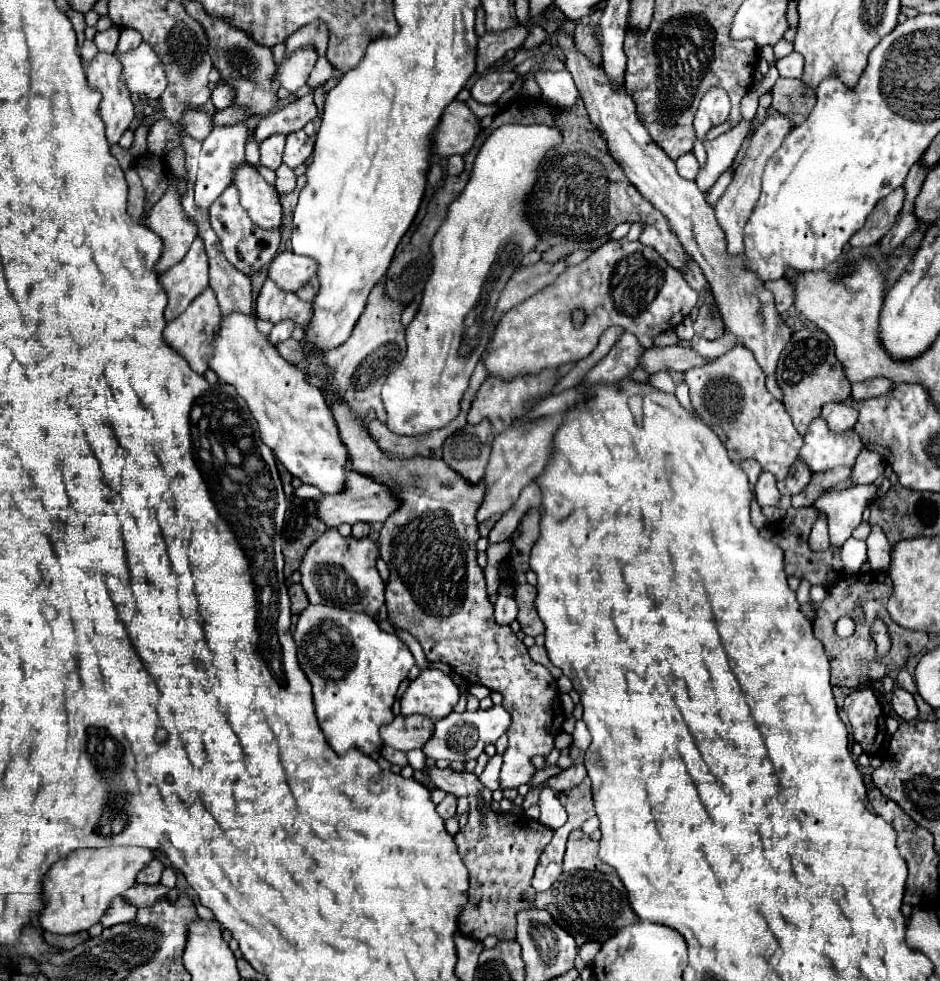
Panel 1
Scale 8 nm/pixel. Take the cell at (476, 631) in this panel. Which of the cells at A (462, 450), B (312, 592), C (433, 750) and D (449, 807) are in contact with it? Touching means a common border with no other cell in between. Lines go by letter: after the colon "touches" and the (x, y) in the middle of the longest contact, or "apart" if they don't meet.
A: touches (458, 473)
B: touches (384, 593)
C: touches (510, 716)
D: apart

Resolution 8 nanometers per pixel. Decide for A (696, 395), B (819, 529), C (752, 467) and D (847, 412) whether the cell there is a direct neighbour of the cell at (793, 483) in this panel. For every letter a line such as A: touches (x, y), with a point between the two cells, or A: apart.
A: touches (788, 471)
B: apart
C: apart
D: apart

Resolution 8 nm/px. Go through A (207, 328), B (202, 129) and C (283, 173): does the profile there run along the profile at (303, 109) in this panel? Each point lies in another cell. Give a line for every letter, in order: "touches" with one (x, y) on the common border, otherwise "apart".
A: apart
B: apart
C: apart

